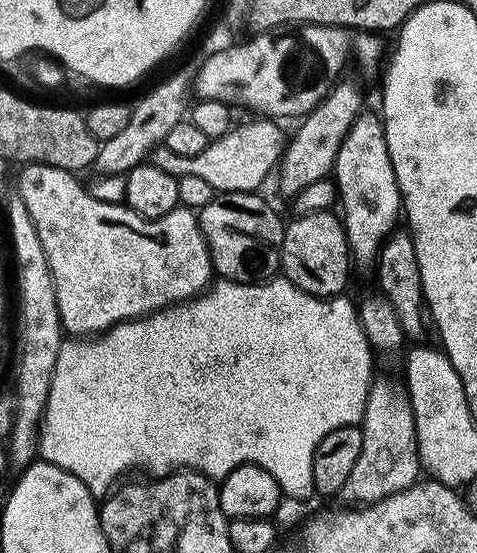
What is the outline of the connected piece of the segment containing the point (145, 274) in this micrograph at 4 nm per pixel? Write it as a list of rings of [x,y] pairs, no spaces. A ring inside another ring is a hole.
[[[27,164],[20,170],[23,171],[19,174],[17,196],[25,204],[29,216],[37,228],[37,236],[41,236],[41,244],[45,248],[45,256],[49,260],[49,268],[55,281],[59,315],[63,321],[64,331],[68,335],[74,336],[79,340],[87,340],[92,336],[106,334],[114,326],[120,326],[122,322],[133,322],[136,318],[149,318],[151,315],[159,313],[160,310],[166,310],[168,306],[180,306],[183,302],[190,302],[191,299],[198,298],[200,294],[204,293],[212,285],[213,279],[216,277],[215,266],[211,262],[211,253],[207,247],[205,236],[199,227],[199,216],[196,211],[180,208],[169,212],[169,216],[165,216],[161,220],[150,222],[141,216],[137,216],[132,210],[128,210],[126,205],[114,206],[113,204],[98,202],[90,194],[88,187],[86,185],[82,186],[75,179],[78,177],[72,171],[53,168],[45,164]]]

